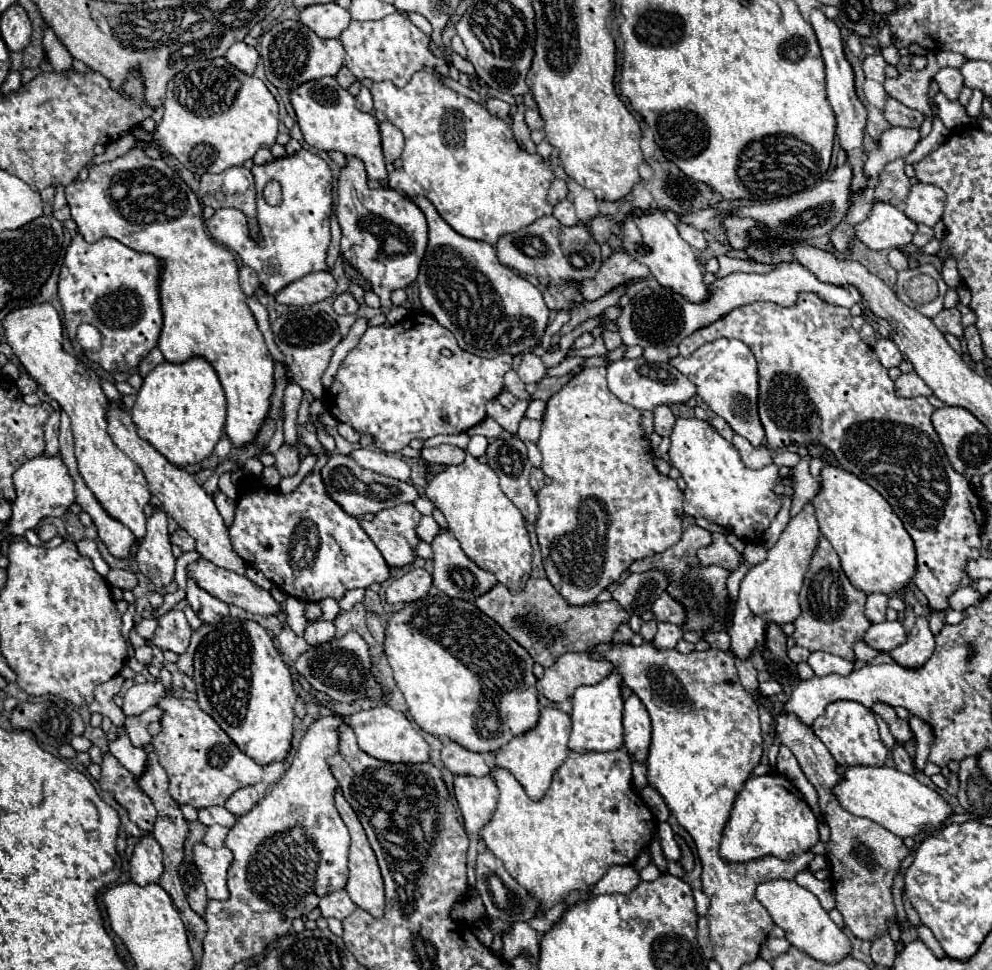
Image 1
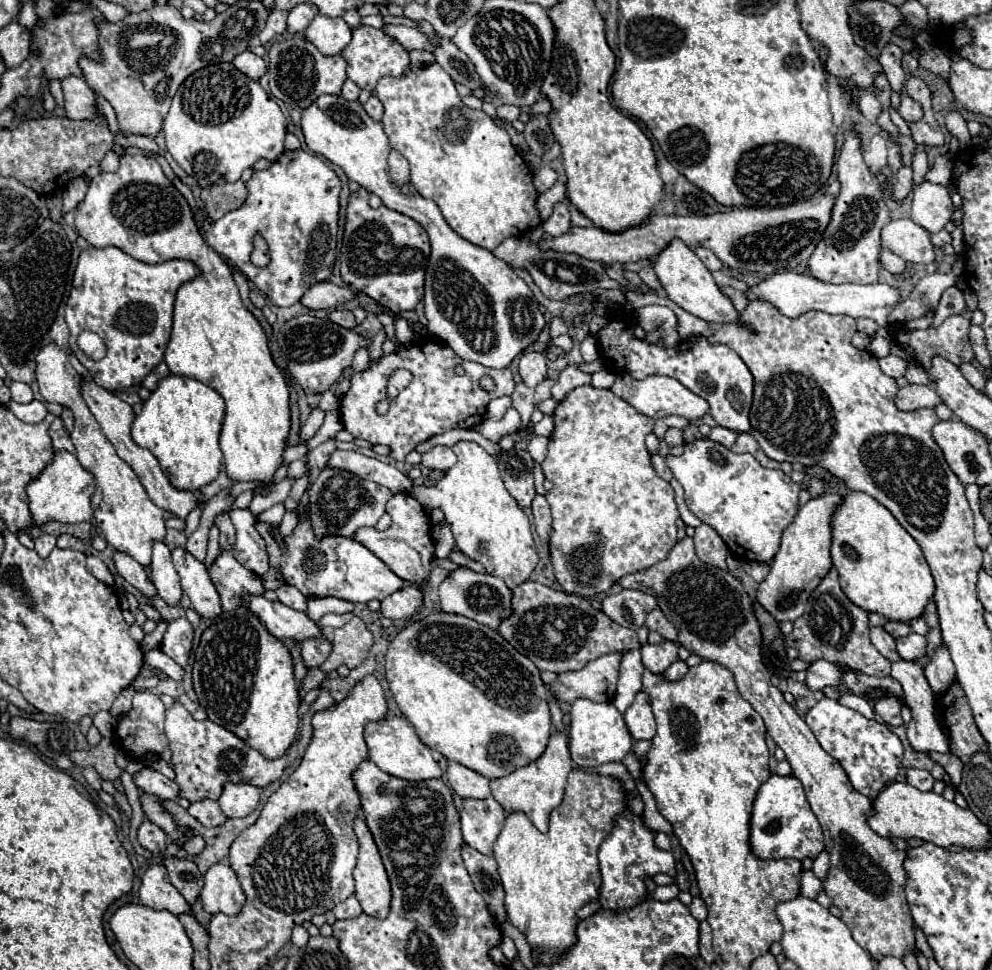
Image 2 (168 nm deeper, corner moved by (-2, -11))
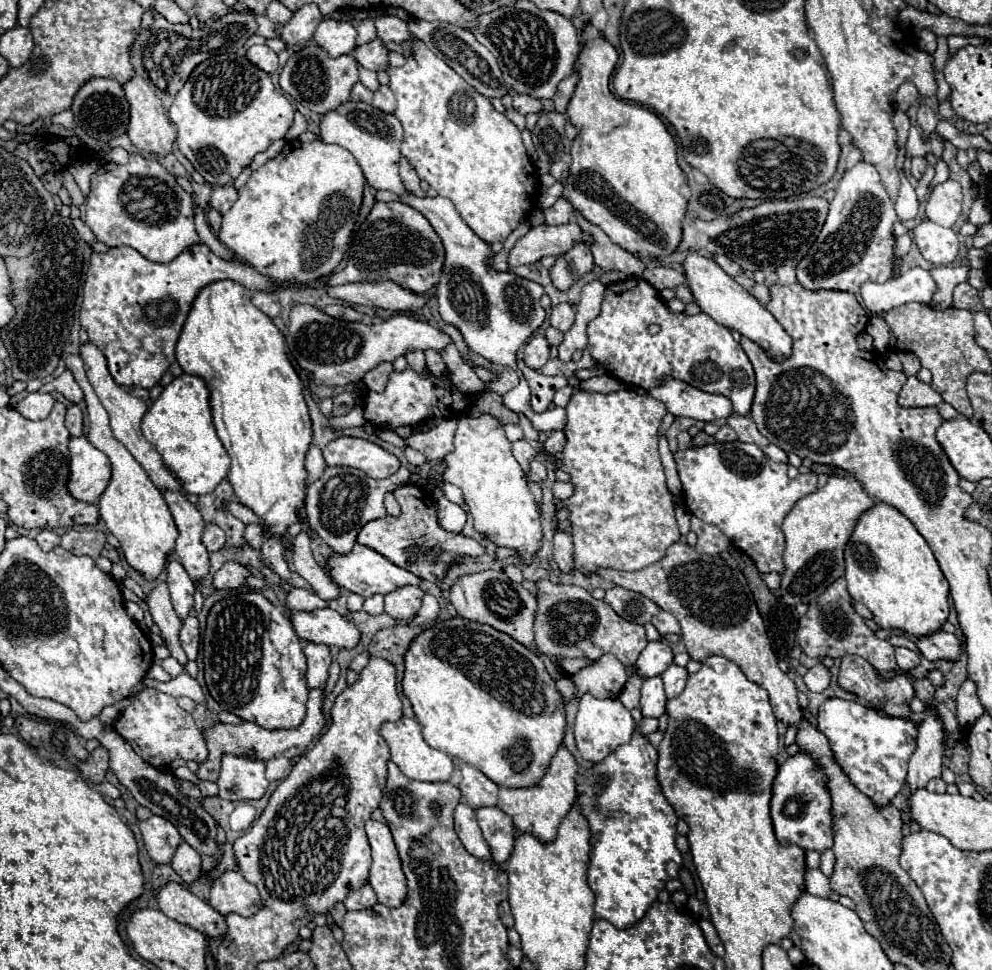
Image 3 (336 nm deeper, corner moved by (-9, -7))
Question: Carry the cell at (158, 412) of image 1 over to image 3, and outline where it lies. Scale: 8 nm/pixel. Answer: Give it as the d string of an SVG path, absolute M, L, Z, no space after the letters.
M180 375L160 393L142 419L142 433L162 455L166 469L180 479L182 489L190 495L212 493L228 475L230 457L212 425L208 389L196 375Z

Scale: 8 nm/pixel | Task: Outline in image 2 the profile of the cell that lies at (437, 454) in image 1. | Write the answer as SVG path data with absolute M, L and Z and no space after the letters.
M435 447L429 453L423 453L421 465L429 469L439 469L439 471L449 471L457 463L455 453L449 447Z

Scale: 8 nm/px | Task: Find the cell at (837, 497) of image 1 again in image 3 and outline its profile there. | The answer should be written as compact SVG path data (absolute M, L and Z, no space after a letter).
M886 503L868 509L856 523L844 559L852 599L872 611L880 629L900 629L916 639L942 629L950 613L948 581L926 539L898 509Z

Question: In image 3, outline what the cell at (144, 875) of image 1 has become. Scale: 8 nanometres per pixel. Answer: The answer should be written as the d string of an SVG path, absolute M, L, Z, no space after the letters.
M168 883L162 887L156 901L164 915L204 933L206 937L222 939L226 935L226 919L178 883Z

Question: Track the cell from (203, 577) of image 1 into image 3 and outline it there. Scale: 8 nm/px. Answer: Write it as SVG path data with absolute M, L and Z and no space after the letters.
M330 607L312 613L292 611L292 623L298 637L338 649L354 649L360 643L360 631L348 617Z

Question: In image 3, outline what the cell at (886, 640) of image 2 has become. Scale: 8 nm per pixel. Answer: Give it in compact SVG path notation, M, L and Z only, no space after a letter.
M898 647L898 649L896 649L896 661L898 661L898 667L908 673L908 671L912 671L914 667L920 665L920 655L914 653L914 651L910 651L910 649Z

